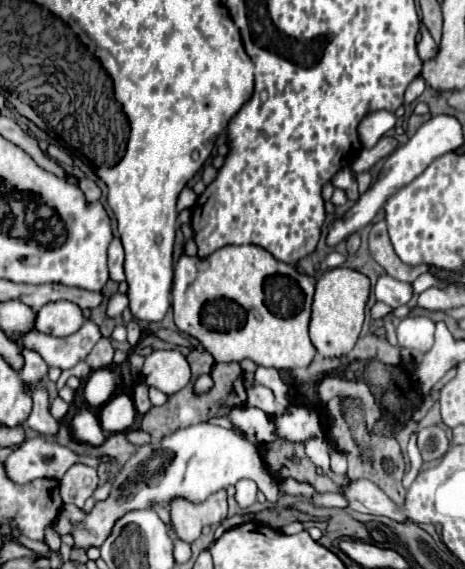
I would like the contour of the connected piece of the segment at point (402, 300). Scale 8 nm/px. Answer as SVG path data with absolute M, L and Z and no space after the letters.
M383 274L377 278L377 282L373 286L373 296L377 300L389 304L391 308L397 308L397 306L407 304L409 298L413 296L413 292L407 282L399 282L399 280L393 280L391 276Z

